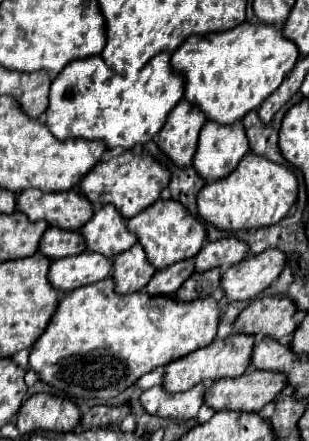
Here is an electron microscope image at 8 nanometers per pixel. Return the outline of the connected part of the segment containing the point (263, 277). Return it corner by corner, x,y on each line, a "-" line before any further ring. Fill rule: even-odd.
267,249
259,255
251,255
247,261
223,271
221,287
229,301
249,301
265,291
283,271
287,257
279,249

